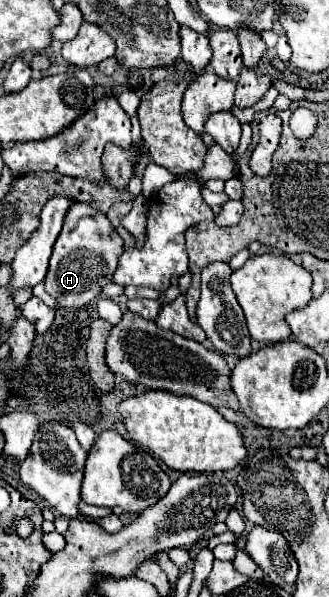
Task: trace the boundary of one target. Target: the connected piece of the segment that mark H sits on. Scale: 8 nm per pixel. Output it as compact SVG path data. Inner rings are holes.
M75 202L70 206L62 234L54 246L50 268L46 274L46 292L58 300L64 308L82 308L90 300L102 294L102 288L112 282L116 262L124 252L124 242L120 234L112 228L108 218L88 204Z

